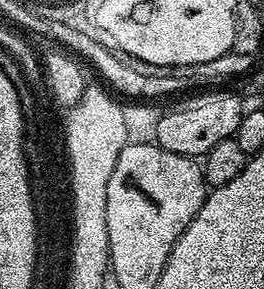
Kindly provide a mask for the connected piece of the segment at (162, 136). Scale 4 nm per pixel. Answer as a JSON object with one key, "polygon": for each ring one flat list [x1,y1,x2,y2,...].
{"polygon":[[218,89,207,90,203,99,198,99,187,107,174,107,171,111,164,112,154,123,153,142,168,149,168,153,204,157,209,151,216,149,220,141,233,139,244,114,242,99,230,91,214,90]]}

